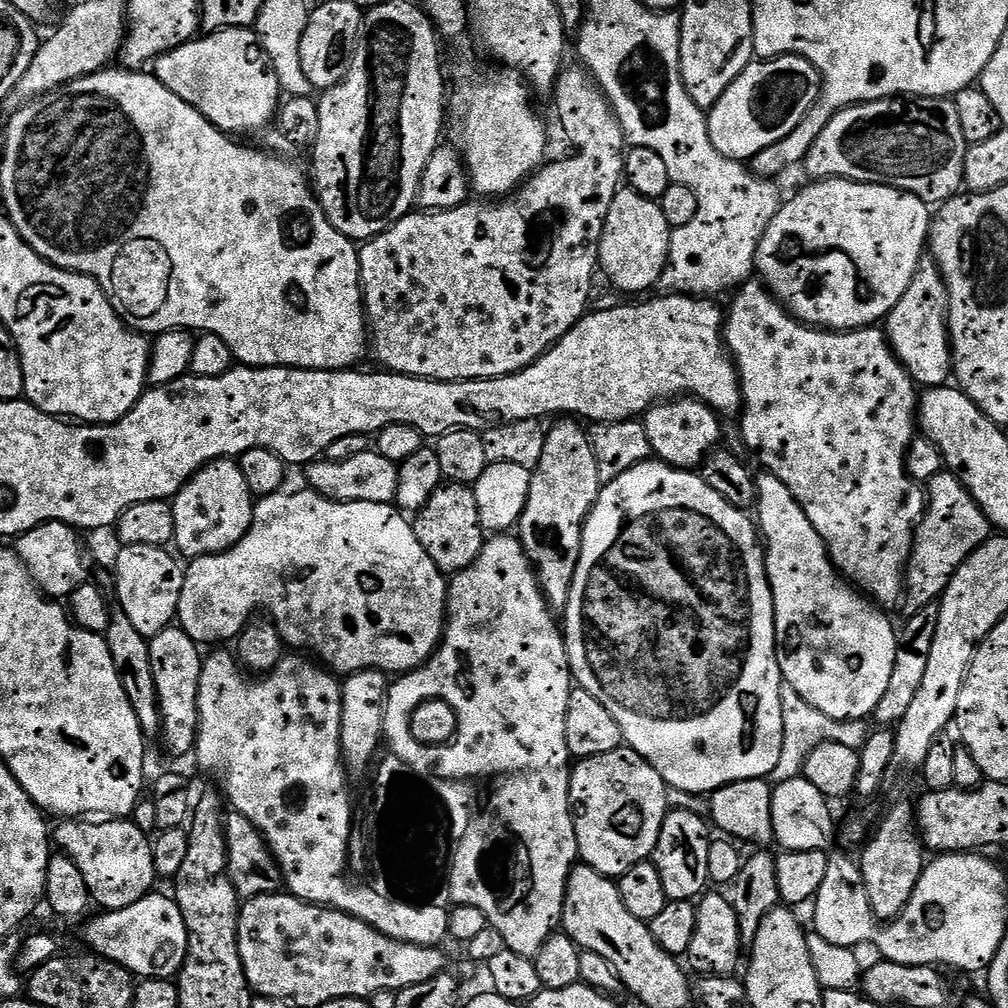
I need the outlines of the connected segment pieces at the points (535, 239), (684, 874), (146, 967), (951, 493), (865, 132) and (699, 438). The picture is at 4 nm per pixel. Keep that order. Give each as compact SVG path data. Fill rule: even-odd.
M568 67L561 71L554 85L554 104L563 132L572 142L584 141L573 156L565 160L545 163L543 167L532 173L523 184L519 185L515 194L507 198L472 198L459 204L457 208L439 210L413 210L404 216L382 235L374 236L359 249L360 253L360 292L364 295L364 314L366 327L370 337L370 356L377 360L381 369L399 372L402 376L422 376L441 380L489 380L499 376L509 376L521 372L526 366L549 352L576 323L589 311L588 295L592 292L592 275L597 275L600 259L600 239L604 229L606 214L610 214L610 202L614 202L614 194L624 180L624 153L626 141L624 133L588 132L588 130L606 130L612 126L614 113L604 93L592 83L591 75L581 67Z
M674 808L664 815L662 830L658 834L658 842L650 860L656 865L669 900L695 901L698 894L709 887L707 858L712 853L712 840L708 836L708 828L710 829L709 821L690 810Z
M149 894L125 908L104 910L84 928L91 951L110 962L118 962L136 978L179 977L188 953L188 931L182 910L171 895Z
M947 470L934 474L934 478L926 481L924 517L917 524L916 534L912 538L903 607L908 607L907 611L913 613L939 601L958 566L962 566L962 562L966 562L969 554L982 546L989 535L990 525L986 514L982 514L978 502L974 502L963 482Z
M914 96L871 100L865 104L850 104L831 113L824 129L816 136L804 168L817 180L853 180L859 184L885 184L899 192L909 192L929 206L948 200L964 188L964 167L969 145L962 138L956 101L938 96Z
M669 398L643 413L642 423L652 447L651 455L671 468L696 470L707 460L720 440L721 417L709 404L695 398Z

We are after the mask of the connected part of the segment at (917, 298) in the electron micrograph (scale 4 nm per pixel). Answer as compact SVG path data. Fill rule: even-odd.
M924 255L920 260L906 294L898 298L898 306L890 310L886 317L888 344L908 371L912 380L921 389L945 387L953 379L952 342L948 334L948 288L940 265L931 255Z

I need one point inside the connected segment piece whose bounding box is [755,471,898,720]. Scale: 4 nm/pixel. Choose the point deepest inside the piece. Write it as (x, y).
(833, 645)

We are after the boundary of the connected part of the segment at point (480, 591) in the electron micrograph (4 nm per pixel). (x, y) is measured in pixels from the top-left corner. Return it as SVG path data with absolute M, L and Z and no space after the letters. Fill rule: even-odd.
M496 534L485 543L484 548L480 551L480 556L466 570L455 573L451 577L448 585L448 610L444 621L444 635L440 637L440 644L437 645L435 652L420 668L413 669L412 672L405 672L397 675L395 679L389 683L388 697L384 700L384 724L381 727L381 732L378 734L379 750L375 757L371 760L366 772L365 779L369 779L371 784L367 786L368 794L364 804L366 806L362 816L363 829L354 826L351 830L351 838L348 839L348 845L354 845L355 840L362 837L363 844L361 845L364 864L359 872L352 872L348 875L348 880L353 885L352 888L364 888L364 892L372 892L372 896L380 896L380 900L388 900L388 904L400 904L412 908L412 912L428 912L428 908L436 908L436 912L443 909L451 911L452 908L458 905L478 906L478 910L482 910L482 914L486 914L489 925L496 928L504 939L504 946L510 950L514 950L523 956L535 957L535 954L541 946L546 942L546 938L551 936L554 929L561 923L564 914L564 894L568 885L568 876L572 873L574 865L577 863L580 851L578 850L578 838L574 830L574 822L572 821L572 803L570 802L570 782L572 781L572 768L570 767L570 757L568 755L568 747L566 746L566 702L570 702L570 694L574 687L574 677L570 667L570 659L568 660L568 648L564 645L564 636L560 633L560 628L556 625L553 609L549 608L548 601L544 599L544 592L540 588L540 580L536 577L536 570L531 560L528 559L524 548L520 545L519 539L512 534ZM423 696L441 696L442 702L451 702L456 704L456 712L458 713L458 738L456 744L448 746L446 744L437 747L422 748L418 741L412 740L408 732L408 708L410 702L414 698L423 698ZM374 844L381 846L383 856L374 860L372 858L372 848Z

